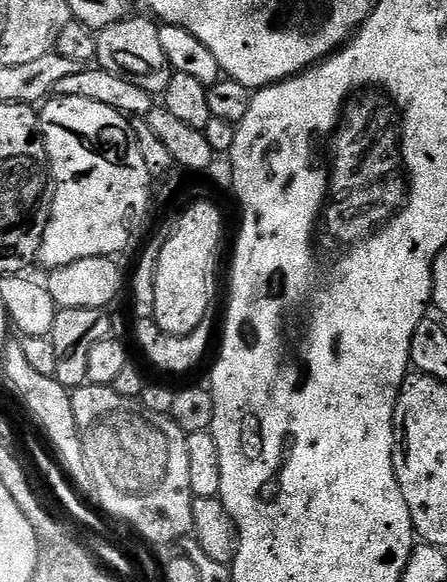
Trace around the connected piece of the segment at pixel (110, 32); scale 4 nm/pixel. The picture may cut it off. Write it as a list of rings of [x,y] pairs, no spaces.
[[[152,17],[149,18],[119,18],[107,28],[96,31],[95,62],[100,69],[115,72],[115,76],[123,76],[131,80],[131,84],[139,84],[143,92],[161,96],[164,95],[167,84],[171,84],[171,76],[175,71],[169,65],[167,52],[163,52],[163,43],[159,40],[161,26]]]

